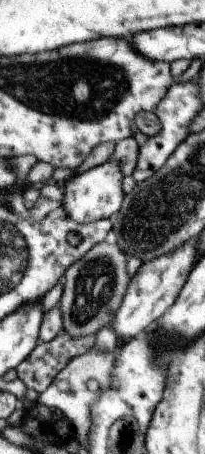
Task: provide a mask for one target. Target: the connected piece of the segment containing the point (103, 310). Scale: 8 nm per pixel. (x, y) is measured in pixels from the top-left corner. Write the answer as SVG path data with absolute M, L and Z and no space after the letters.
M103 241L72 264L64 274L64 295L60 306L64 314L64 330L74 337L96 335L112 324L123 304L132 276L127 272L126 252L116 243Z

